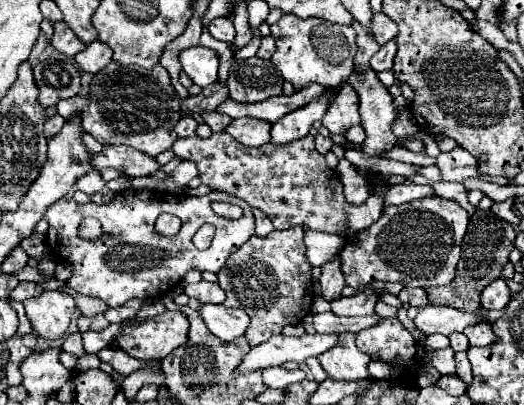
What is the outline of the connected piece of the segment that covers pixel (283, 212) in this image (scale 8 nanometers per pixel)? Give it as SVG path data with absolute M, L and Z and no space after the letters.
M213 133L209 139L201 139L201 137L193 135L193 137L187 137L187 139L177 139L173 143L173 151L181 159L191 159L191 161L197 163L199 177L201 177L201 181L205 185L209 185L215 191L225 191L229 195L235 195L235 197L247 201L251 207L257 207L257 209L265 211L269 215L269 219L273 221L273 227L281 229L281 231L289 229L289 227L295 227L295 225L309 225L309 229L313 229L313 231L337 233L341 237L355 235L357 231L367 229L371 223L375 223L379 219L381 209L383 209L383 205L379 203L379 195L383 195L383 191L389 187L389 183L407 181L405 177L383 177L383 175L377 175L373 179L371 195L369 195L367 203L363 203L363 207L351 207L343 199L343 187L337 185L335 171L331 171L327 167L325 159L315 149L313 135L307 135L307 137L299 139L299 141L285 143L285 145L267 143L263 147L255 147L255 149L241 145L229 133L223 133L223 135L215 135Z

